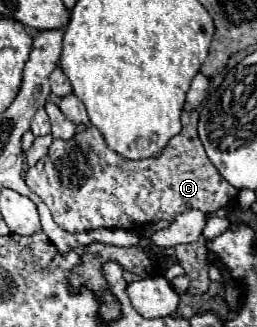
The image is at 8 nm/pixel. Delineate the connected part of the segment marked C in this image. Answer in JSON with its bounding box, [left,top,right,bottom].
[25,111,237,233]

